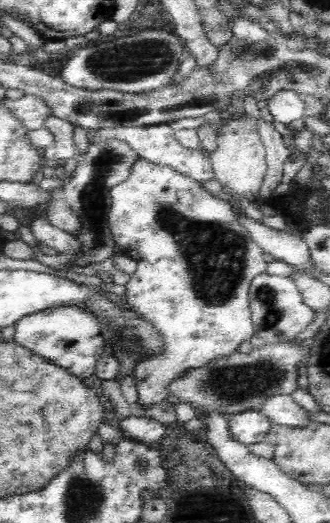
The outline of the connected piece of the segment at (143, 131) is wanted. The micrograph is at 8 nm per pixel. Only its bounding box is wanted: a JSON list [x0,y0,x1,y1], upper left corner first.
[88,125,213,183]

